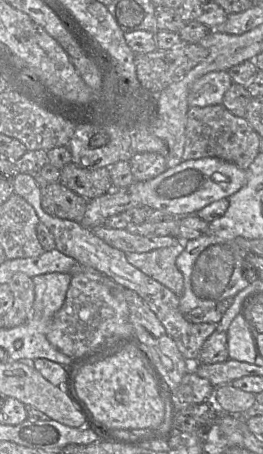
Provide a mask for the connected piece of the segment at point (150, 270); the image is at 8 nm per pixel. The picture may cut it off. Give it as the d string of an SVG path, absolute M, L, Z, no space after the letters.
M185 242L175 246L155 249L145 253L126 253L127 261L166 286L179 297L183 294L184 279L176 266L178 256L184 251Z

